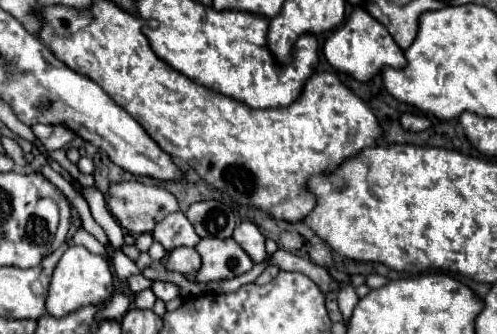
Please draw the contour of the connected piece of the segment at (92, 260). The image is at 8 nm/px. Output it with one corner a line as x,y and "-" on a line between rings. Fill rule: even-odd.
69,246
55,266
45,298
45,310
55,318
63,318
73,310
79,310
81,306
103,304
111,298
111,294
113,294
113,274
109,270
109,262
97,254
91,254
85,246

